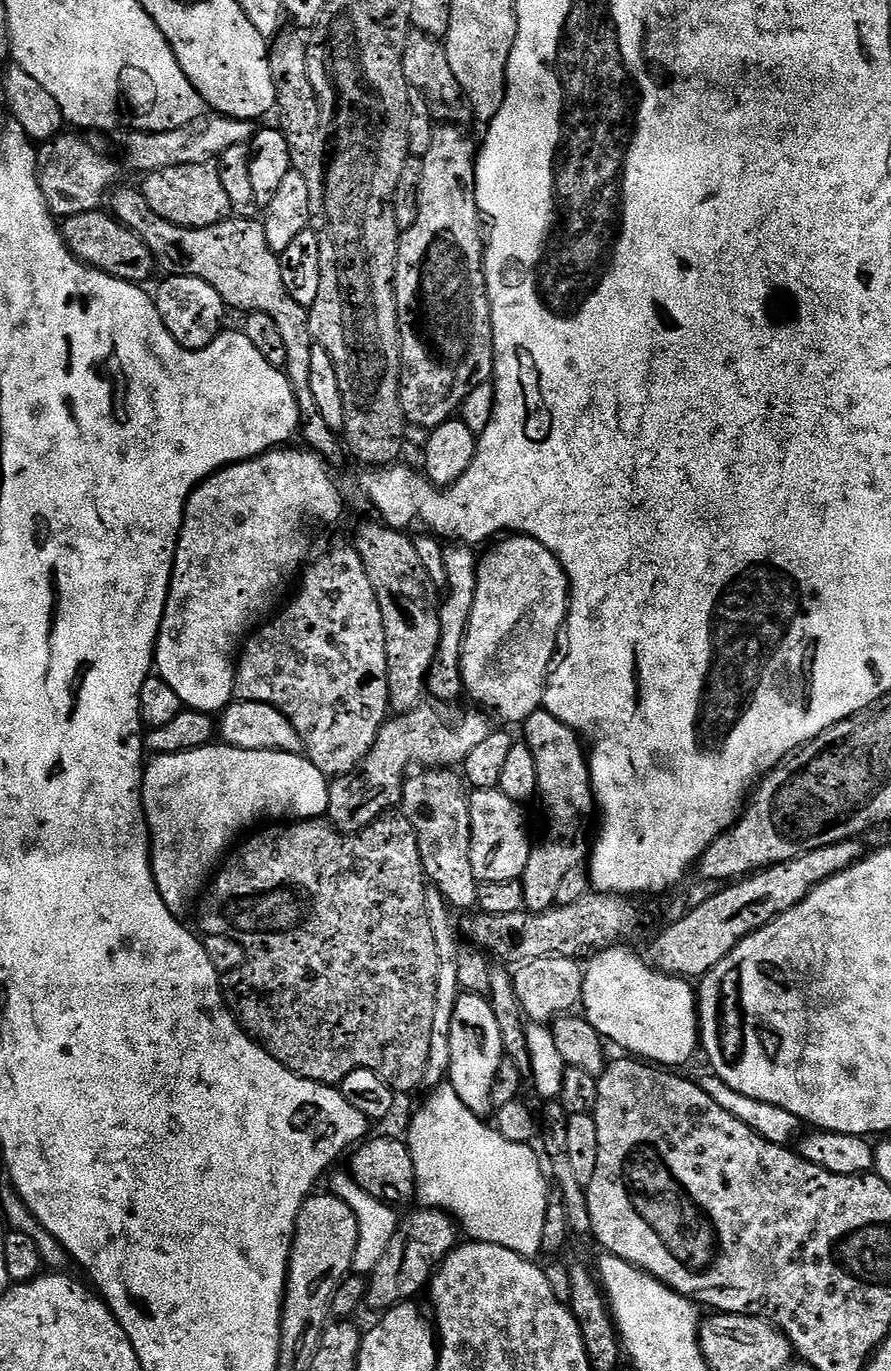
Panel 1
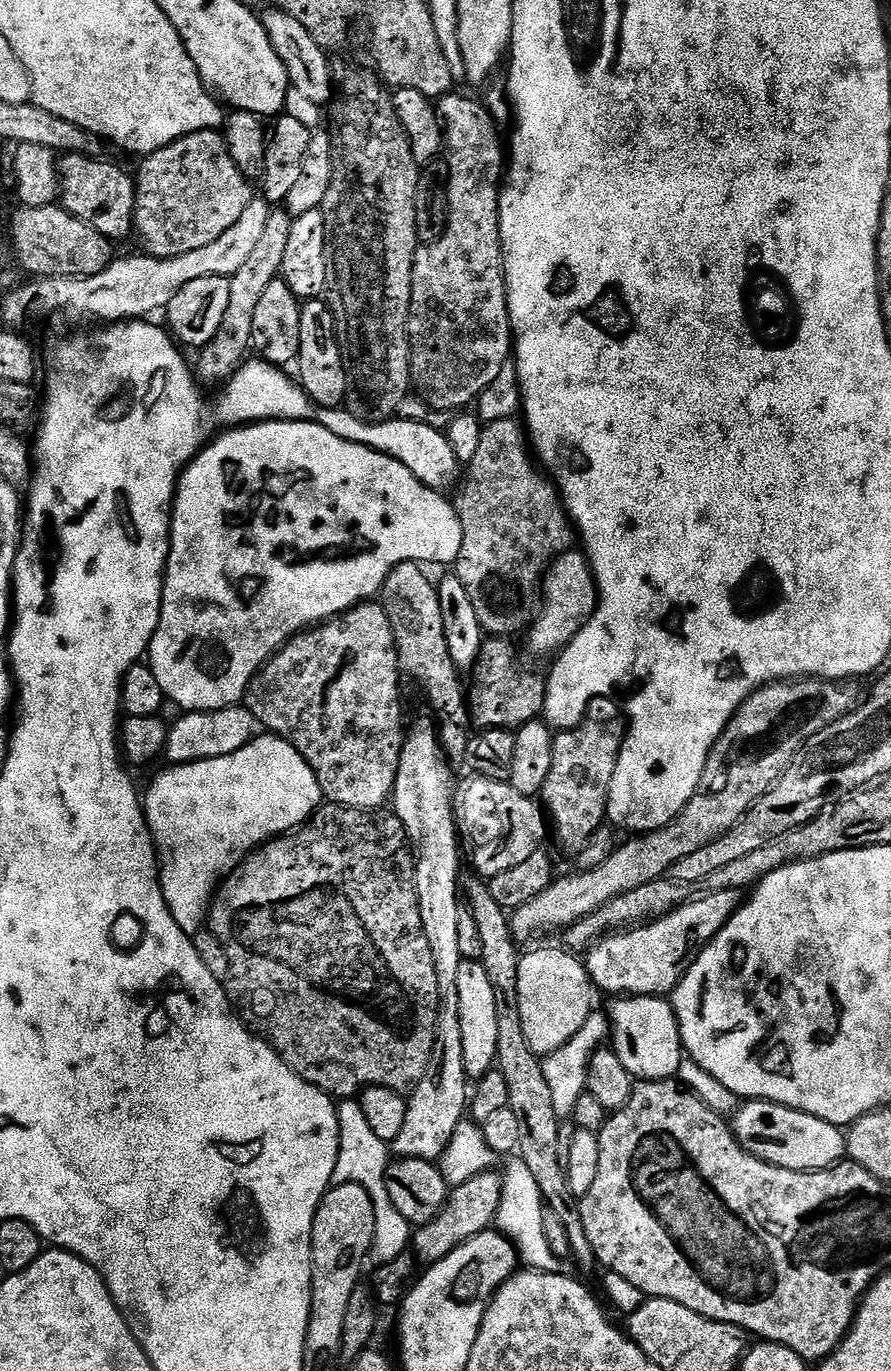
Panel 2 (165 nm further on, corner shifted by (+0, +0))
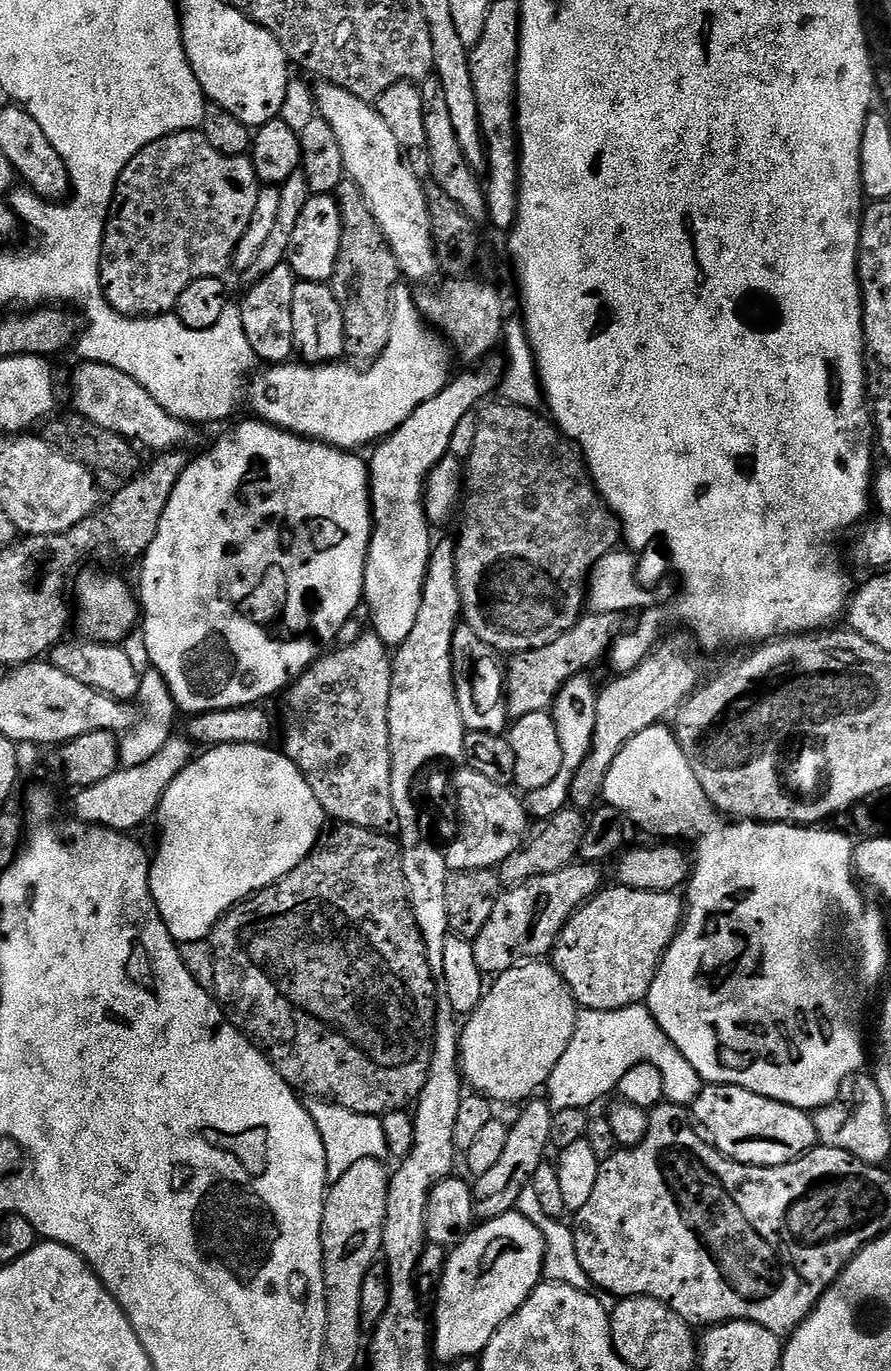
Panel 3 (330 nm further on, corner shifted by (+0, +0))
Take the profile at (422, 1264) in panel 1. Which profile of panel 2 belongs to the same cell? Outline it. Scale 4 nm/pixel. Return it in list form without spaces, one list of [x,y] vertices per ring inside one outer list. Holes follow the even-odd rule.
[[[489,1170],[470,1178],[465,1184],[455,1185],[449,1191],[448,1203],[431,1222],[421,1224],[413,1231],[411,1251],[421,1265],[437,1264],[446,1254],[458,1250],[462,1242],[489,1231],[495,1225],[498,1206],[502,1202],[504,1177],[499,1171]]]

